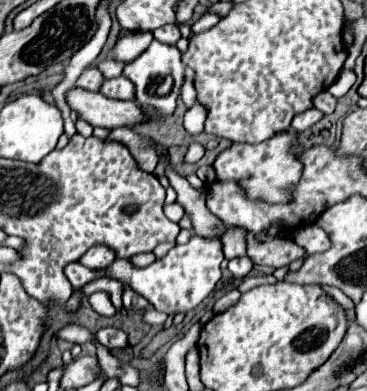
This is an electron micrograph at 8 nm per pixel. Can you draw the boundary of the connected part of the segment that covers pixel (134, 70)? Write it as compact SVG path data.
M152 40L152 44L136 60L128 62L124 68L124 76L128 76L136 86L136 102L144 106L152 106L162 118L172 116L176 110L176 100L184 84L184 72L186 72L186 64L182 62L182 52L176 46L160 44L158 40Z

